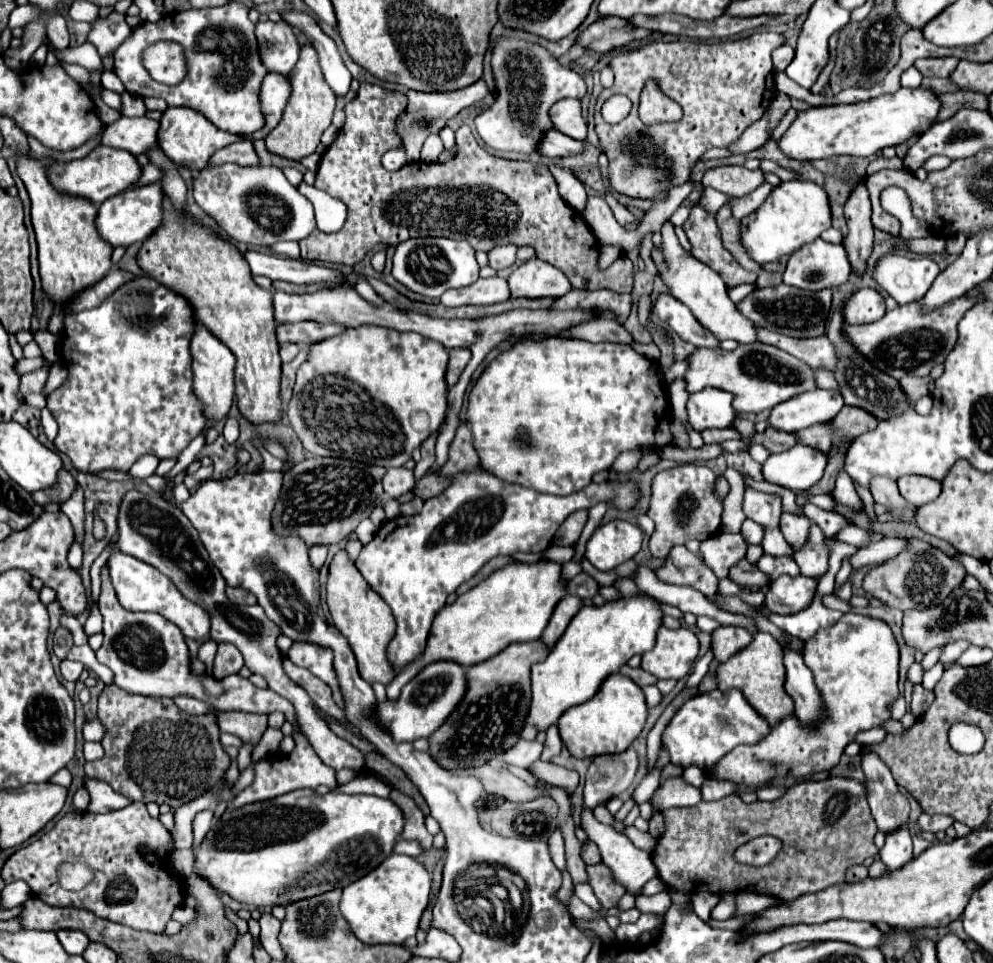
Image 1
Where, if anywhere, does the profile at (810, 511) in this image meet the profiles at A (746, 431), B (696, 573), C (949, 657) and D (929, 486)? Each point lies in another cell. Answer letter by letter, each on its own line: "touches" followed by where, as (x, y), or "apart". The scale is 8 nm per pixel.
A: apart
B: apart
C: apart
D: apart

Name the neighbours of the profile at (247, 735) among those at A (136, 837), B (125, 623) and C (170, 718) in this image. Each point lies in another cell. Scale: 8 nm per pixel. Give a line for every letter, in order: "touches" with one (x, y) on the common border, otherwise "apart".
A: apart
B: touches (243, 711)
C: touches (218, 726)

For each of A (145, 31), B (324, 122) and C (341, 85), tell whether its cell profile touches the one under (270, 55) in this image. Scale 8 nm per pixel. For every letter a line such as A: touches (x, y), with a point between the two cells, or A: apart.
A: touches (259, 49)
B: touches (296, 62)
C: touches (286, 22)

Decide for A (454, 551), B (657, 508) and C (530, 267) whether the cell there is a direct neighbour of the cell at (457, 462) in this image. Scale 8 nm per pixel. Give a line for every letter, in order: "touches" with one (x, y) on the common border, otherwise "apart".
A: touches (466, 470)
B: apart
C: apart

